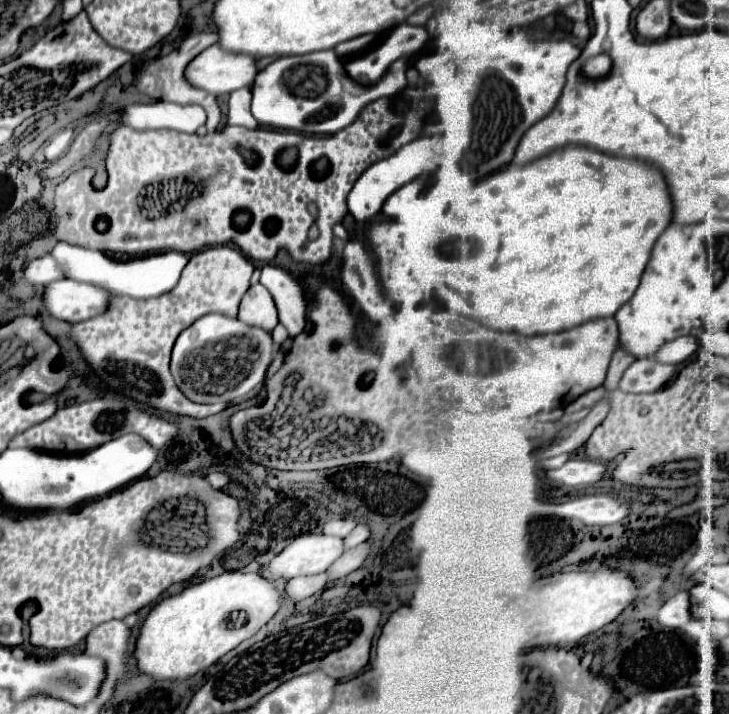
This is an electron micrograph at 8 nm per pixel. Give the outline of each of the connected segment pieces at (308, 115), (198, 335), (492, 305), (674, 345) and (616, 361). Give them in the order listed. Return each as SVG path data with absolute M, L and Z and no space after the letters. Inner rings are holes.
M333 49L299 55L299 57L279 57L257 73L253 81L251 111L261 125L287 129L287 131L291 129L311 135L333 135L349 127L349 123L353 123L359 117L361 109L371 101L381 97L395 97L397 93L401 93L407 87L405 71L407 65L391 65L389 71L381 77L381 81L369 87L361 87L351 79L347 87L343 83L347 81L347 71L343 69L343 61ZM307 61L317 61L317 65L311 65Z
M205 315L187 327L173 347L171 373L177 387L195 403L219 403L243 397L263 383L271 361L271 335L225 315Z
M579 145L557 149L551 155L541 157L533 163L527 163L521 167L509 165L507 169L501 169L499 173L495 171L493 175L479 181L469 191L469 195L453 201L447 207L447 211L445 211L445 245L441 251L443 255L439 255L439 261L429 265L435 271L429 273L427 287L447 309L451 309L467 319L473 319L489 329L495 329L495 331L513 331L513 333L521 333L521 335L547 335L547 333L567 331L567 329L577 327L591 319L613 317L619 311L619 307L633 297L633 293L639 285L641 273L649 261L653 243L671 223L669 219L671 219L671 199L669 199L667 185L665 185L663 175L657 169L653 169L651 165L633 161L633 159L609 157L605 153L597 153L593 149L579 147Z
M677 337L677 339L661 345L659 351L649 355L649 359L659 361L659 363L679 365L685 359L689 359L691 355L695 355L697 349L699 349L699 341L695 337Z
M617 345L617 351L613 353L613 359L611 359L611 365L609 365L609 373L607 373L607 379L605 379L605 387L609 389L617 389L617 381L621 379L623 371L633 363L633 357L627 355L627 351L621 349L621 345Z

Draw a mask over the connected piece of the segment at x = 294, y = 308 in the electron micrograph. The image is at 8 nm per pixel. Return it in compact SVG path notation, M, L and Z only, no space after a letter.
M265 265L261 269L261 285L269 289L277 311L279 323L283 323L291 337L299 335L305 327L307 315L307 299L299 287L299 283L283 269Z

